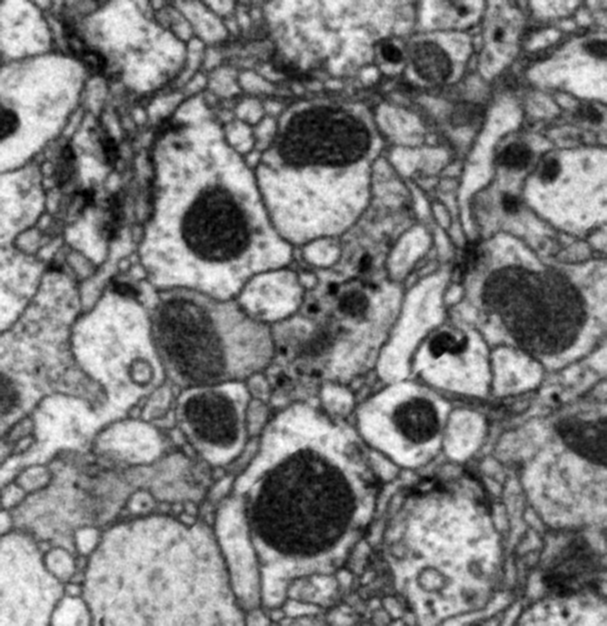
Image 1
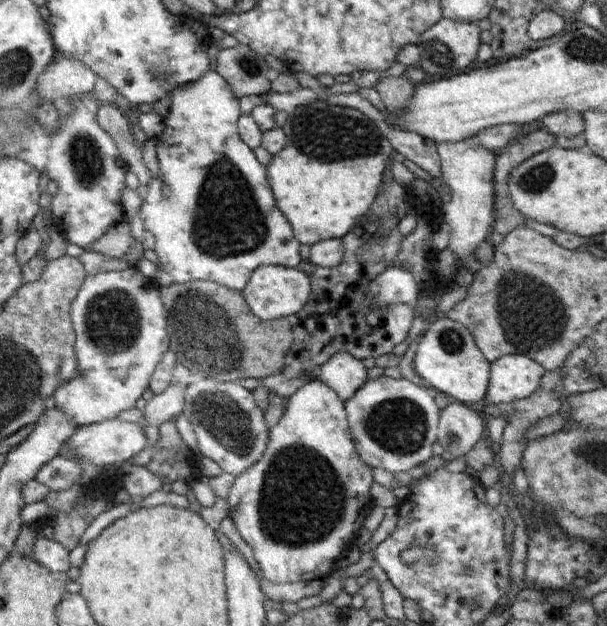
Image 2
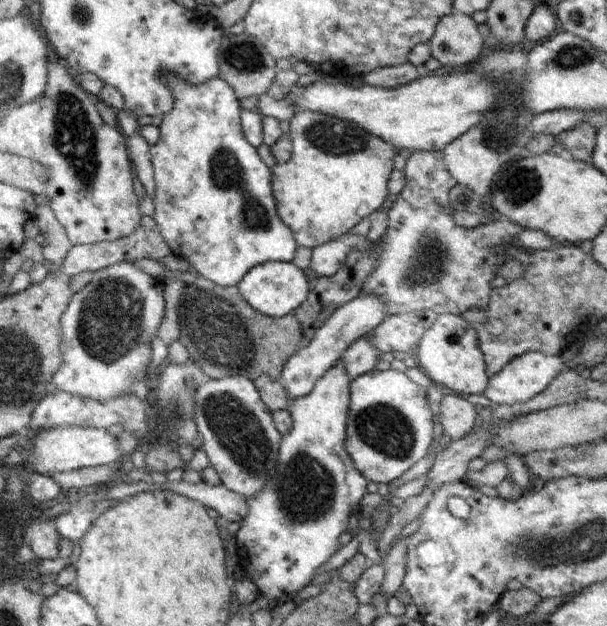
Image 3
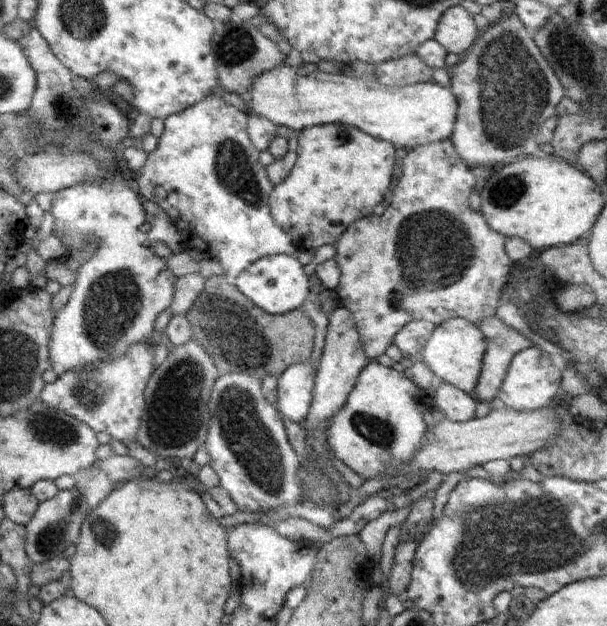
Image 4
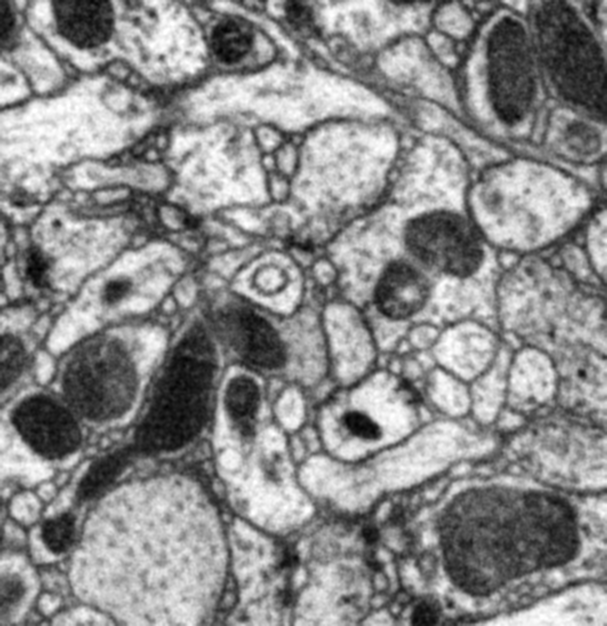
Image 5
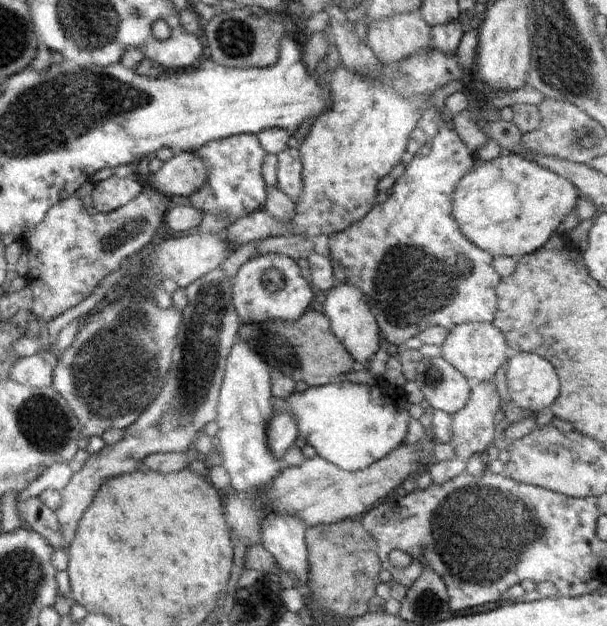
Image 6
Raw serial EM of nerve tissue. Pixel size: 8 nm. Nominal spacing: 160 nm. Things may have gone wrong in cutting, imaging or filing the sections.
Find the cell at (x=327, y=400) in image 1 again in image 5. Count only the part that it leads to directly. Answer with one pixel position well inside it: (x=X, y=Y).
(x=418, y=260)

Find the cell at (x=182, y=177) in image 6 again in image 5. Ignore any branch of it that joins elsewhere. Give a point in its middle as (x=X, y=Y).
(x=153, y=179)

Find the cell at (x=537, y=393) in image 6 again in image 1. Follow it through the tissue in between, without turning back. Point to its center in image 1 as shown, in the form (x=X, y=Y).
(x=513, y=372)

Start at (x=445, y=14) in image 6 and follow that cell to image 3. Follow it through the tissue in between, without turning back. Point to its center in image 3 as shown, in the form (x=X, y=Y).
(x=457, y=41)

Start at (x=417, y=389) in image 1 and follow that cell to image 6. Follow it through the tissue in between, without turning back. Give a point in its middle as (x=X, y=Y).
(x=352, y=425)

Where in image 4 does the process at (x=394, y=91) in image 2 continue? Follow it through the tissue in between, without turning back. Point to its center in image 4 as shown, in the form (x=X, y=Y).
(x=407, y=70)

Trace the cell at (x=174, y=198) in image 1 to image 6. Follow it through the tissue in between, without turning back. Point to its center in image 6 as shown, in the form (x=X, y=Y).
(x=235, y=187)

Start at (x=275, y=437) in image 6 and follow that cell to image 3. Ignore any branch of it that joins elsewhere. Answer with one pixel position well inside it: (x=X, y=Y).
(x=361, y=317)

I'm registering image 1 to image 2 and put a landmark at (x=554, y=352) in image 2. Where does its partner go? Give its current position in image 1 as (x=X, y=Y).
(x=558, y=348)

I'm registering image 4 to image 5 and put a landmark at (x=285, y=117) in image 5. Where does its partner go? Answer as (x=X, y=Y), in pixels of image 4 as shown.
(x=285, y=117)

